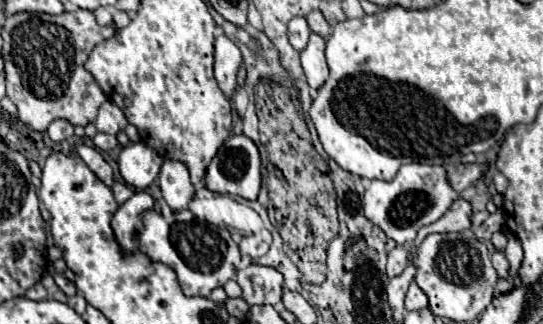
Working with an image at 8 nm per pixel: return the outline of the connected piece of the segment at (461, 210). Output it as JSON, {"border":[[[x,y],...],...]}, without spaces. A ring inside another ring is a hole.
{"border":[[[457,198],[455,204],[451,204],[451,208],[433,224],[423,226],[417,232],[417,238],[413,240],[413,250],[411,256],[415,254],[415,248],[419,248],[419,244],[429,236],[429,234],[447,234],[447,232],[465,232],[471,228],[471,216],[473,216],[473,208],[471,202],[465,198]]]}

